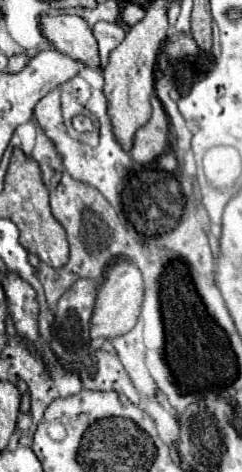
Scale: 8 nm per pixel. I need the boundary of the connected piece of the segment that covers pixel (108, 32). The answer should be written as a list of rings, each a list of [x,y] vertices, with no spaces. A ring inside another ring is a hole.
[[[97,23],[93,27],[93,33],[97,35],[97,43],[99,43],[99,55],[101,55],[101,63],[107,65],[107,59],[109,59],[109,53],[123,41],[125,37],[125,29],[117,23]]]

